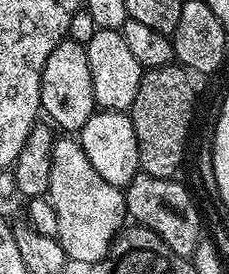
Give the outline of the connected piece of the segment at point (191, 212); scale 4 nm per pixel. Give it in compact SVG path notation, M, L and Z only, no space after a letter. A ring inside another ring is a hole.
M138 171L137 177L124 189L125 206L142 228L150 228L175 254L192 257L195 246L203 238L203 217L193 193L177 178L155 178ZM185 187L185 188L184 188Z

